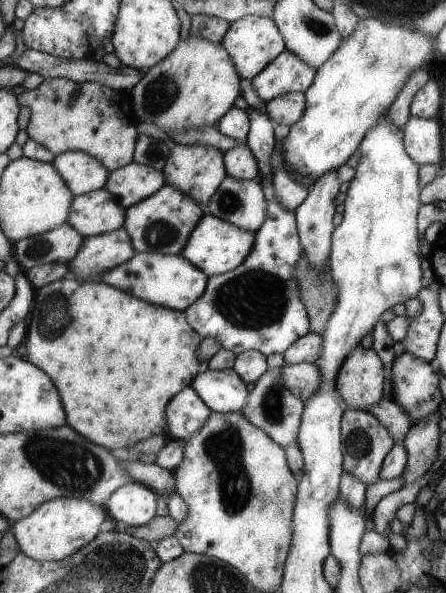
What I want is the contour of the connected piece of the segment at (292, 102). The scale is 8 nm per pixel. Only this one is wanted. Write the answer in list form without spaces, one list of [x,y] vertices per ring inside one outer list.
[[[305,92],[281,94],[264,106],[268,116],[276,124],[294,125],[303,117],[306,108]]]

